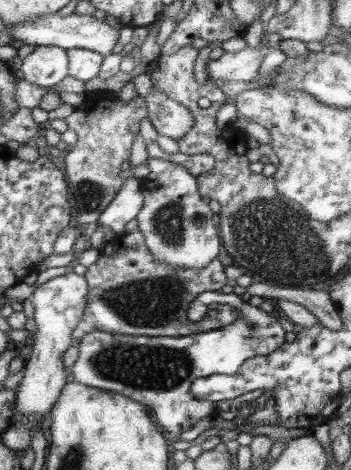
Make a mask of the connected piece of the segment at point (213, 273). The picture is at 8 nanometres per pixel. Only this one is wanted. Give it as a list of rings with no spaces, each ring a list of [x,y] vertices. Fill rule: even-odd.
[[[138,230],[116,236],[100,247],[99,259],[87,268],[84,276],[88,284],[87,307],[72,335],[78,340],[92,331],[147,337],[199,333],[200,322],[191,322],[187,317],[190,302],[201,293],[217,292],[229,281],[218,258],[203,269],[181,269],[155,261]]]

